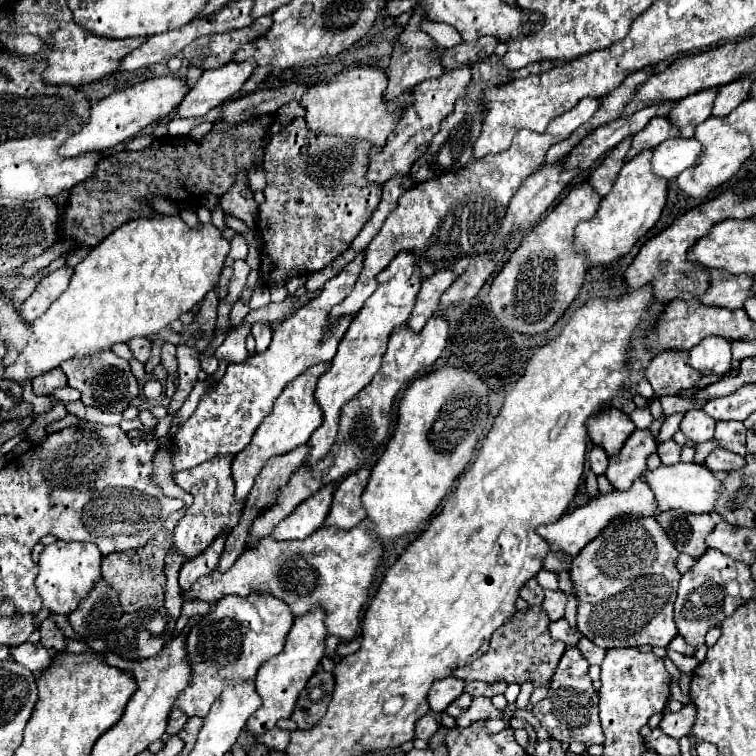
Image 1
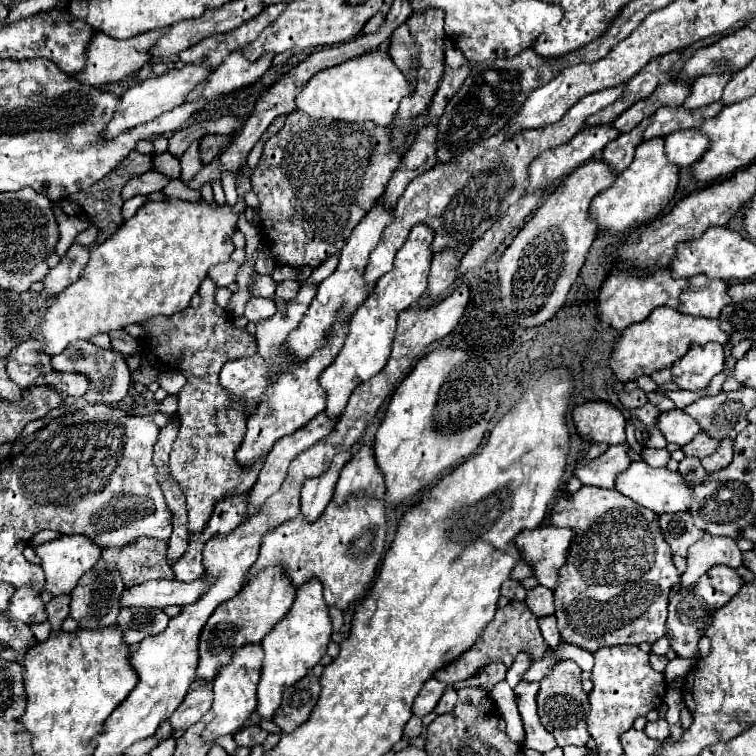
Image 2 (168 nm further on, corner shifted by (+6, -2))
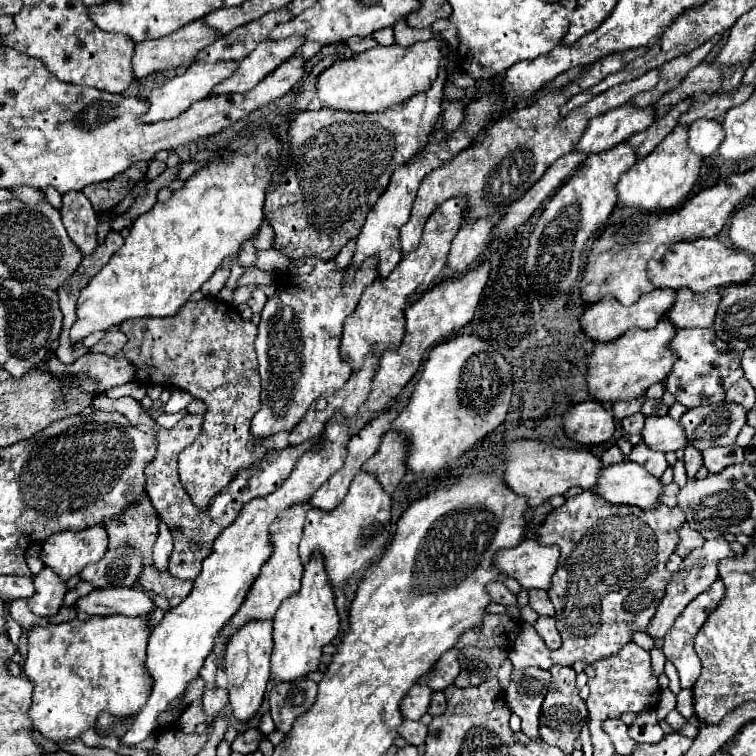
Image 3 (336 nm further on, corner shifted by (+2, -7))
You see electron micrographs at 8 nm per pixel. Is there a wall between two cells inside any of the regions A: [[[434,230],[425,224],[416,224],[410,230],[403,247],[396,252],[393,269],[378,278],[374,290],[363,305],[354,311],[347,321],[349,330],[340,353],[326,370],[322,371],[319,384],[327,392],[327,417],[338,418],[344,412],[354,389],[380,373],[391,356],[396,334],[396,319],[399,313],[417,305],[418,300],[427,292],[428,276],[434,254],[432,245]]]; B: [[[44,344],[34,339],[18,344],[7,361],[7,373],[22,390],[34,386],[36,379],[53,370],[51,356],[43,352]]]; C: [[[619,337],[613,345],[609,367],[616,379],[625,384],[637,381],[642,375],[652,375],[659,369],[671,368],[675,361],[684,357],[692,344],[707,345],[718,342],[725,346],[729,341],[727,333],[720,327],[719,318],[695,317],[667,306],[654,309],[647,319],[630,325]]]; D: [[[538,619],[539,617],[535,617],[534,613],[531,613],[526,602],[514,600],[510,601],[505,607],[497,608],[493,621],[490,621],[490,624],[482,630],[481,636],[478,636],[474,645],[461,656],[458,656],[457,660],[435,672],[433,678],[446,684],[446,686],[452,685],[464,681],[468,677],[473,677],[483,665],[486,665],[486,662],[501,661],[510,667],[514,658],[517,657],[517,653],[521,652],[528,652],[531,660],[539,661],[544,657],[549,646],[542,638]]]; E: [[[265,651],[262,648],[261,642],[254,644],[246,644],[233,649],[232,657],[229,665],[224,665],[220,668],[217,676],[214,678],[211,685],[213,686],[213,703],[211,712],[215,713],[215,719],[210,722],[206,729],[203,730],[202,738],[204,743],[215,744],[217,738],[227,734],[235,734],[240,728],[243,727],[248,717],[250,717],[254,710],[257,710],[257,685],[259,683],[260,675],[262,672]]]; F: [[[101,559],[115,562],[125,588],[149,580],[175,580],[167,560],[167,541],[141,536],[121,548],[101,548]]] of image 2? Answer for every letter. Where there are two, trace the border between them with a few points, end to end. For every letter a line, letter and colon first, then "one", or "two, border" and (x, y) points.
A: one
B: one
C: one
D: one
E: one
F: one

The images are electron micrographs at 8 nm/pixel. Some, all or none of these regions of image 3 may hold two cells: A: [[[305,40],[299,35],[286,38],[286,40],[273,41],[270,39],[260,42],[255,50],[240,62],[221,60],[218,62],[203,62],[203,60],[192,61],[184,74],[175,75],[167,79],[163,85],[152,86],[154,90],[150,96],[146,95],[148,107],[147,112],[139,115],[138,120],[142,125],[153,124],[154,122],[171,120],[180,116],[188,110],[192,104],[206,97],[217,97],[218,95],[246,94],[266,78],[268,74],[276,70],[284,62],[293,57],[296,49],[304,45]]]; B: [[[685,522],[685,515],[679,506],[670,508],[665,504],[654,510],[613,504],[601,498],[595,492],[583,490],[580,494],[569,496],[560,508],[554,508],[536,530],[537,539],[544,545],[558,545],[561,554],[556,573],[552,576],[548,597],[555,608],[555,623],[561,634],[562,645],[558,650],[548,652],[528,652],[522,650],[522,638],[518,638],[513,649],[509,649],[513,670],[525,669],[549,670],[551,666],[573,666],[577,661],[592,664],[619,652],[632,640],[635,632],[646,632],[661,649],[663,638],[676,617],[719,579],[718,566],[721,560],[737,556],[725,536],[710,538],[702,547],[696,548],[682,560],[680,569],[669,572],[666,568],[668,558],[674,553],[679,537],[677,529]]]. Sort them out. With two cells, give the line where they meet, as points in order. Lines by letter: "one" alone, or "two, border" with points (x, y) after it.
A: two, border (237, 63), (231, 74), (220, 81), (209, 92), (209, 96)
B: two, border (673, 572), (665, 587), (664, 595), (657, 605), (647, 632)

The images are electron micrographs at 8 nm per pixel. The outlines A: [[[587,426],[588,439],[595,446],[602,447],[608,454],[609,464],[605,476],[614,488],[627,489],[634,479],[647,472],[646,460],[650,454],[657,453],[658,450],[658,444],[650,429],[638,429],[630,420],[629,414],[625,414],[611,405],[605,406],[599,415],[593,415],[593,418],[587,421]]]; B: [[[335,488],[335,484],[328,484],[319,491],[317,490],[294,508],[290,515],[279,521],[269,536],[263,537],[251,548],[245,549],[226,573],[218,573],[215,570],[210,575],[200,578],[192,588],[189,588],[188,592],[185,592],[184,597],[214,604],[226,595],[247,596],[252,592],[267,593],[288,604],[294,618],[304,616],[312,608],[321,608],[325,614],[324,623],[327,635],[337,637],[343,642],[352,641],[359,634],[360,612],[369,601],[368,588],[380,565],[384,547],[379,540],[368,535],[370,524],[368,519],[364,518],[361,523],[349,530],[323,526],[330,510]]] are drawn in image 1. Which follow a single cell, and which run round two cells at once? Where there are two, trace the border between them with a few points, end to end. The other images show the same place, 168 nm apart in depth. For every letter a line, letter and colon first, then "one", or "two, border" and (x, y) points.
A: two, border (636, 427), (627, 437), (617, 454), (609, 458)
B: two, border (322, 526), (305, 538), (300, 539), (276, 540), (268, 536)

